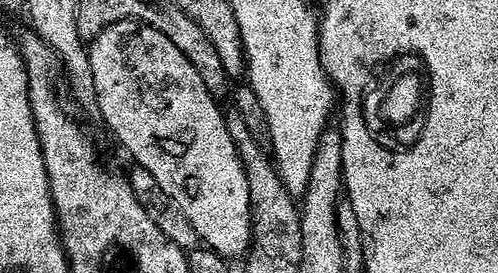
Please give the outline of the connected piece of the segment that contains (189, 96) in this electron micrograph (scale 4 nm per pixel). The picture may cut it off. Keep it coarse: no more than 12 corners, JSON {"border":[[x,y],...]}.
{"border":[[163,31],[89,44],[96,111],[227,257],[248,177],[219,100]]}

